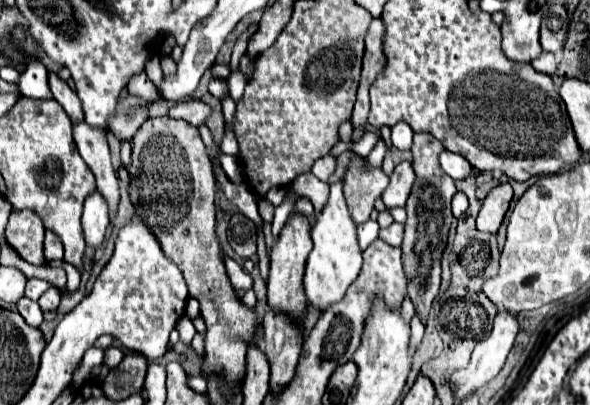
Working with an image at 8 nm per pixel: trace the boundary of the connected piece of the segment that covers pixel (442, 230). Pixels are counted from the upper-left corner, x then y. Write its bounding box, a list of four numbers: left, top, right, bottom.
[402,132,456,324]

